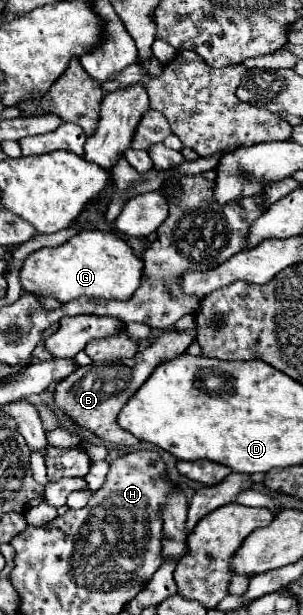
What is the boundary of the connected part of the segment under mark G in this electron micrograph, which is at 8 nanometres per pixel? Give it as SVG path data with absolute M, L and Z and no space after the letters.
M80 232L72 236L68 242L56 248L40 248L22 262L20 268L20 284L26 292L36 296L50 296L58 302L70 302L76 298L100 298L100 300L128 300L136 288L140 286L142 260L138 260L126 240L120 240L112 232Z

